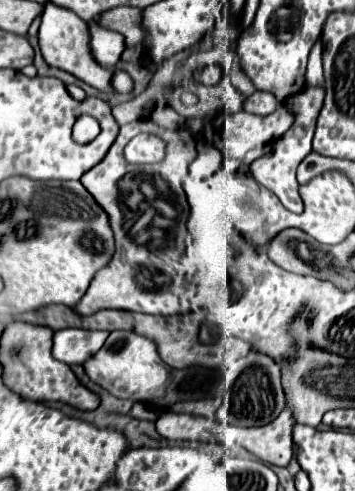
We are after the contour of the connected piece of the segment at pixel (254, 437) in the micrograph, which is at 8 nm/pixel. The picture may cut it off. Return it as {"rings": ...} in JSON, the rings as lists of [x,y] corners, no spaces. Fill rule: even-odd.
{"rings":[[[286,405],[284,411],[264,427],[236,429],[234,443],[242,445],[258,459],[286,467],[292,459],[292,429],[294,429],[294,413]]]}

